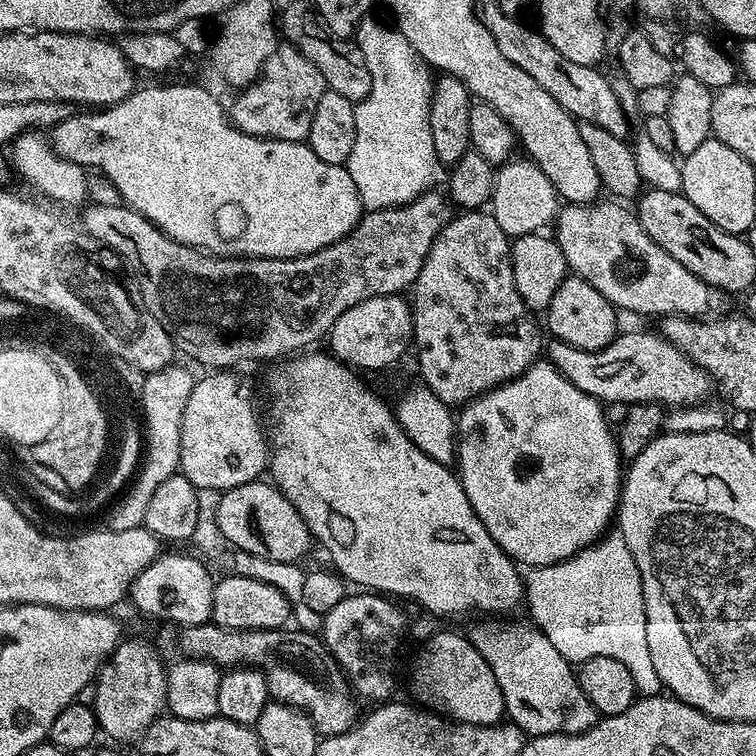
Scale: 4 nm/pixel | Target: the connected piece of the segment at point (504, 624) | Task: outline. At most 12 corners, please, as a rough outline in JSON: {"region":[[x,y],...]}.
{"region":[[535,624],[466,632],[529,737],[593,728],[573,665]]}

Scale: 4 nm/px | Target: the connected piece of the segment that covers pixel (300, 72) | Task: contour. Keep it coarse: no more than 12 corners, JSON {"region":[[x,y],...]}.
{"region":[[280,42],[235,93],[251,136],[304,142],[325,90],[318,66]]}

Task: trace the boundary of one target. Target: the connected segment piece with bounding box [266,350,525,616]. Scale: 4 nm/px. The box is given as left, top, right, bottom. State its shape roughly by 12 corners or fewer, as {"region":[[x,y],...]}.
{"region":[[308,350],[271,483],[357,589],[515,613],[525,577],[393,405]]}

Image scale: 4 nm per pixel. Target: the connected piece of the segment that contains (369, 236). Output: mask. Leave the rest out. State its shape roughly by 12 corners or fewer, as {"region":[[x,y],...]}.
{"region":[[443,191],[298,258],[214,256],[121,202],[82,227],[120,256],[175,351],[288,358],[404,294]]}

